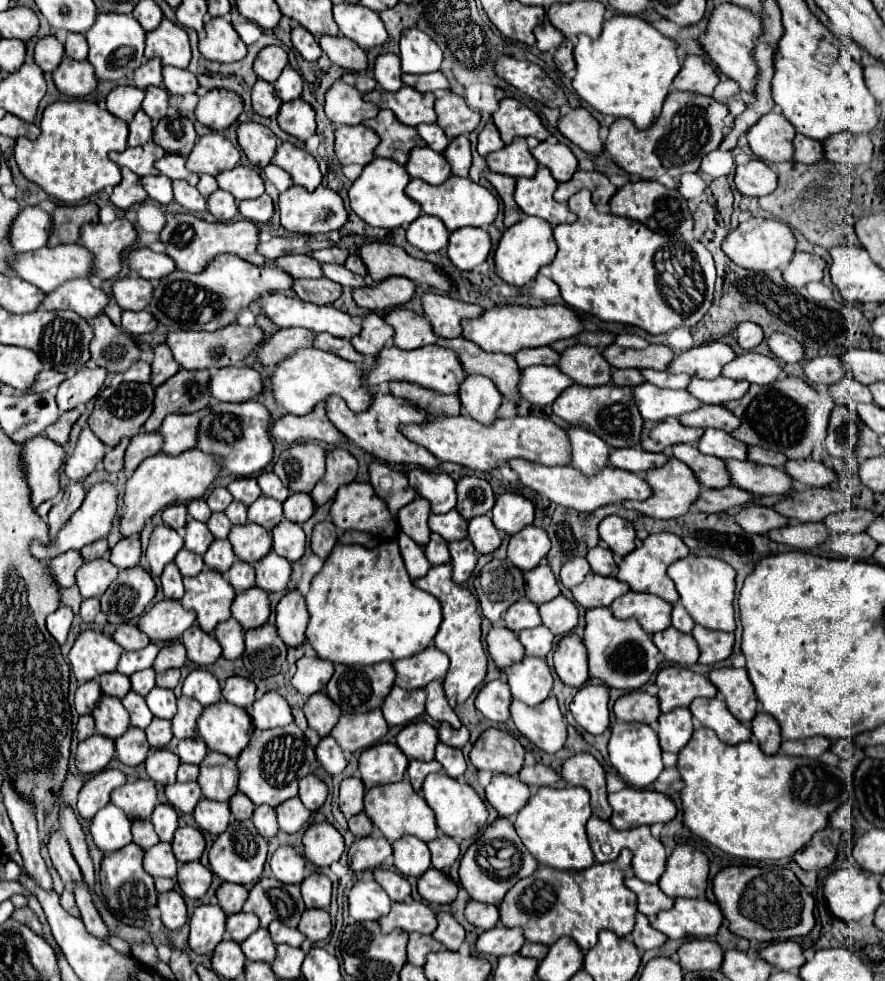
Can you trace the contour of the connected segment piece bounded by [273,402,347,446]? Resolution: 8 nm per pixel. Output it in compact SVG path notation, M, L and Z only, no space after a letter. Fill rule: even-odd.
M325 402L317 404L311 414L305 416L283 416L273 426L273 438L293 444L293 442L325 442L325 444L343 444L347 438L329 422Z

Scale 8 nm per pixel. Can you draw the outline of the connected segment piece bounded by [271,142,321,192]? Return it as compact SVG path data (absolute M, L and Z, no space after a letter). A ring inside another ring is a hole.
M283 142L277 148L277 154L273 156L271 164L289 172L293 178L293 184L303 186L309 192L313 192L321 184L321 172L319 172L317 160L305 150L293 146L291 142Z

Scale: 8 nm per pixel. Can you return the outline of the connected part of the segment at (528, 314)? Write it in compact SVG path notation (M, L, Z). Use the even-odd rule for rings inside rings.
M555 304L555 306L539 306L539 308L527 308L527 306L499 306L483 312L479 318L463 322L463 338L475 342L485 352L503 352L503 354L517 354L523 348L537 348L537 346L549 346L557 340L577 336L583 332L581 318L575 310Z

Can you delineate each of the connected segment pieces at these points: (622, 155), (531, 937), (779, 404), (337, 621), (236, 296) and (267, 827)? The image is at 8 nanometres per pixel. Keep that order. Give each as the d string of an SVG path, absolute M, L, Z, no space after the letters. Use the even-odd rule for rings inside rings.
M671 92L665 98L661 116L645 132L637 132L629 120L615 120L609 128L605 150L627 174L635 174L645 180L657 180L663 174L681 176L685 172L697 172L701 158L721 144L725 116L727 106L715 98L691 92Z
M621 850L617 860L593 864L581 872L561 872L539 866L507 892L499 906L499 920L507 928L521 928L525 942L545 946L551 946L561 936L571 936L581 950L589 950L595 946L599 930L627 936L633 930L637 914L637 896L623 884L625 872L631 868L631 858L631 850Z
M785 376L769 386L751 384L747 396L725 404L739 420L741 426L733 432L733 438L747 446L761 446L765 450L781 452L787 458L809 458L813 450L813 434L809 432L809 420L819 404L819 394L801 378Z
M395 540L371 550L357 544L337 544L311 582L307 610L311 614L305 632L307 642L315 648L319 658L333 664L377 664L415 656L431 644L441 624L441 606L437 598L413 586Z
M233 254L217 256L201 274L175 270L155 284L149 304L157 322L169 330L207 330L215 332L237 320L239 312L249 308L265 292L285 292L293 288L293 276L275 264L255 266Z
M265 804L255 808L255 812L253 812L253 824L255 824L255 828L259 830L259 834L263 838L273 838L279 832L275 810L271 806L265 806Z

